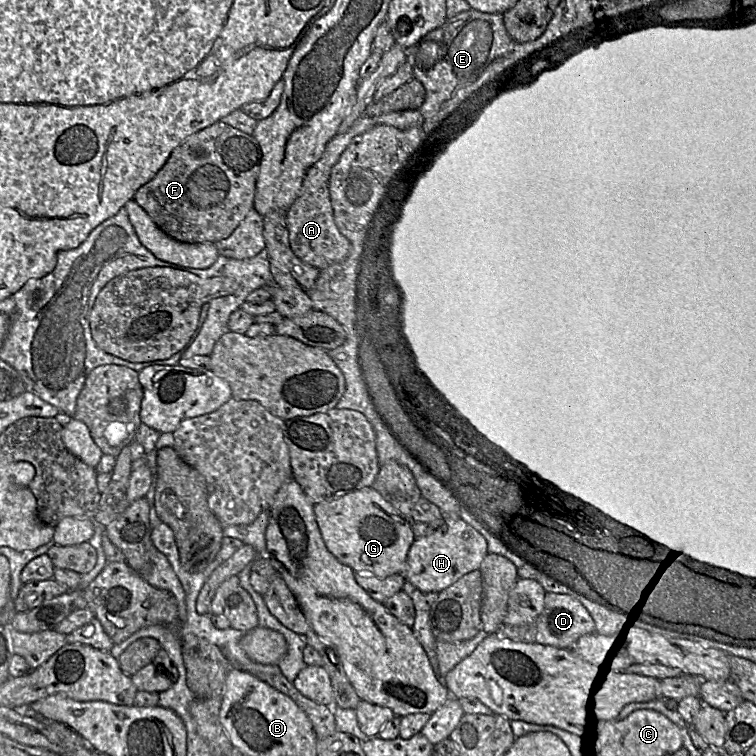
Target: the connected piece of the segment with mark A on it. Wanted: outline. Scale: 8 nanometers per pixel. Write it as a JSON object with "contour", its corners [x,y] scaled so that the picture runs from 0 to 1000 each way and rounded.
{"contour":[[[553,144],[520,147],[500,153],[478,153],[458,175],[446,176],[439,181],[433,189],[425,209],[406,228],[396,259],[377,280],[384,327],[398,345],[426,357],[454,345],[462,335],[463,320],[450,308],[442,294],[434,242],[440,220],[466,183],[499,165],[512,165],[536,172],[549,167],[557,168],[558,163],[560,155]]]}

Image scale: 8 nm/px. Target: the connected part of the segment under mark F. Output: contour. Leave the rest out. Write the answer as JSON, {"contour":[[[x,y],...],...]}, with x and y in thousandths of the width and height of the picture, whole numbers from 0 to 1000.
{"contour":[[[288,160],[251,179],[234,193],[204,235],[180,253],[176,265],[226,315],[242,321],[286,321],[302,315],[336,278],[345,209],[345,196],[332,177]]]}

